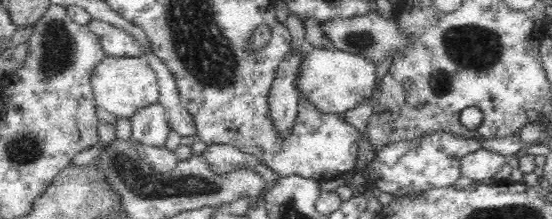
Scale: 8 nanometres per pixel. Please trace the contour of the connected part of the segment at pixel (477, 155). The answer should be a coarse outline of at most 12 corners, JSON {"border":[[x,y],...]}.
{"border":[[476,149],[463,157],[461,179],[494,178],[505,163],[492,150]]}

